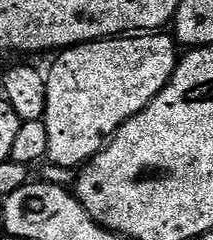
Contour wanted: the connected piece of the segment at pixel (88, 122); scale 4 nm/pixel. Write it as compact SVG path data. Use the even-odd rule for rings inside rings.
M129 33L111 39L96 39L92 43L80 43L76 47L66 47L53 58L56 60L53 61L52 68L47 68L46 71L48 88L46 89L46 113L43 117L46 125L46 137L50 141L47 158L49 164L53 163L56 167L79 169L85 163L91 163L94 156L108 144L109 139L115 135L120 126L126 121L130 121L130 117L142 113L142 109L146 109L150 105L150 101L154 101L154 97L158 97L158 93L162 93L162 89L170 81L178 62L178 44L171 34L164 34L168 33Z

